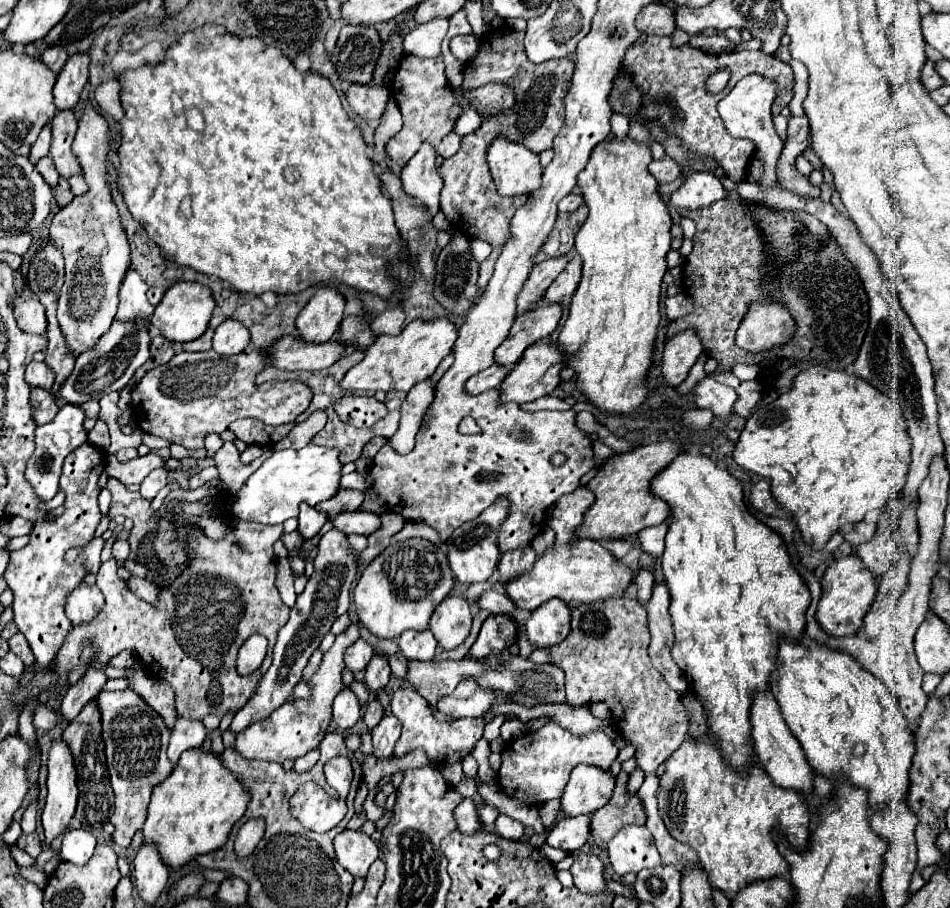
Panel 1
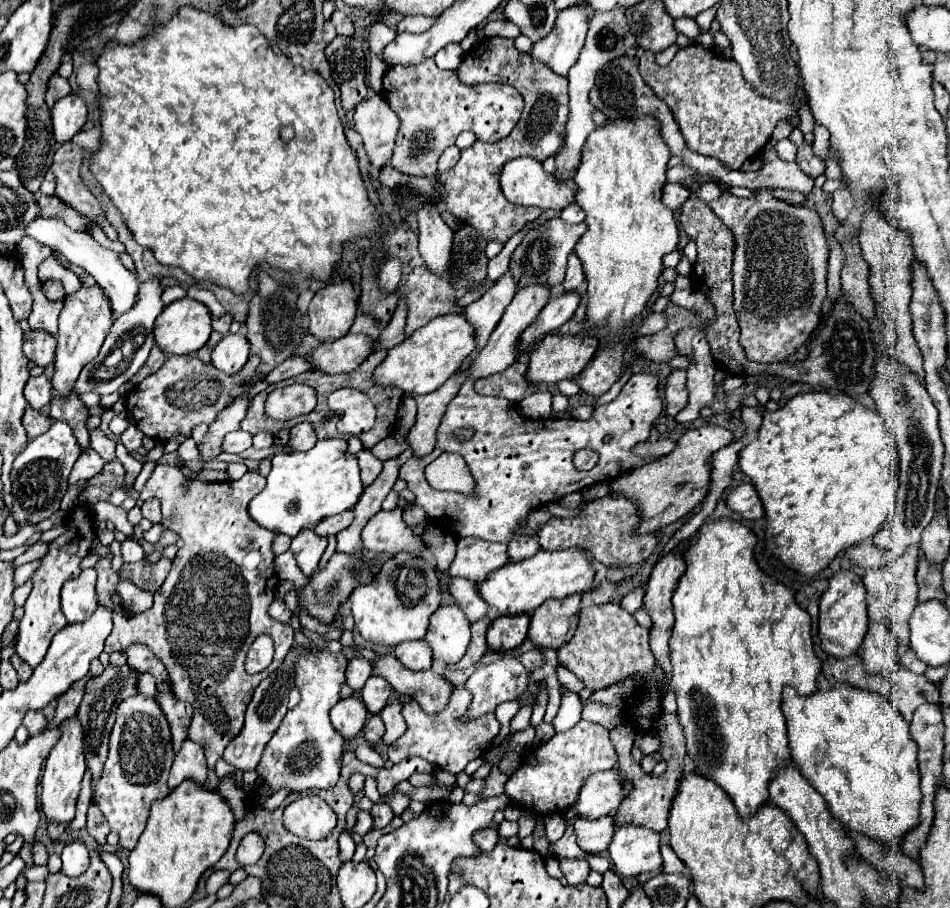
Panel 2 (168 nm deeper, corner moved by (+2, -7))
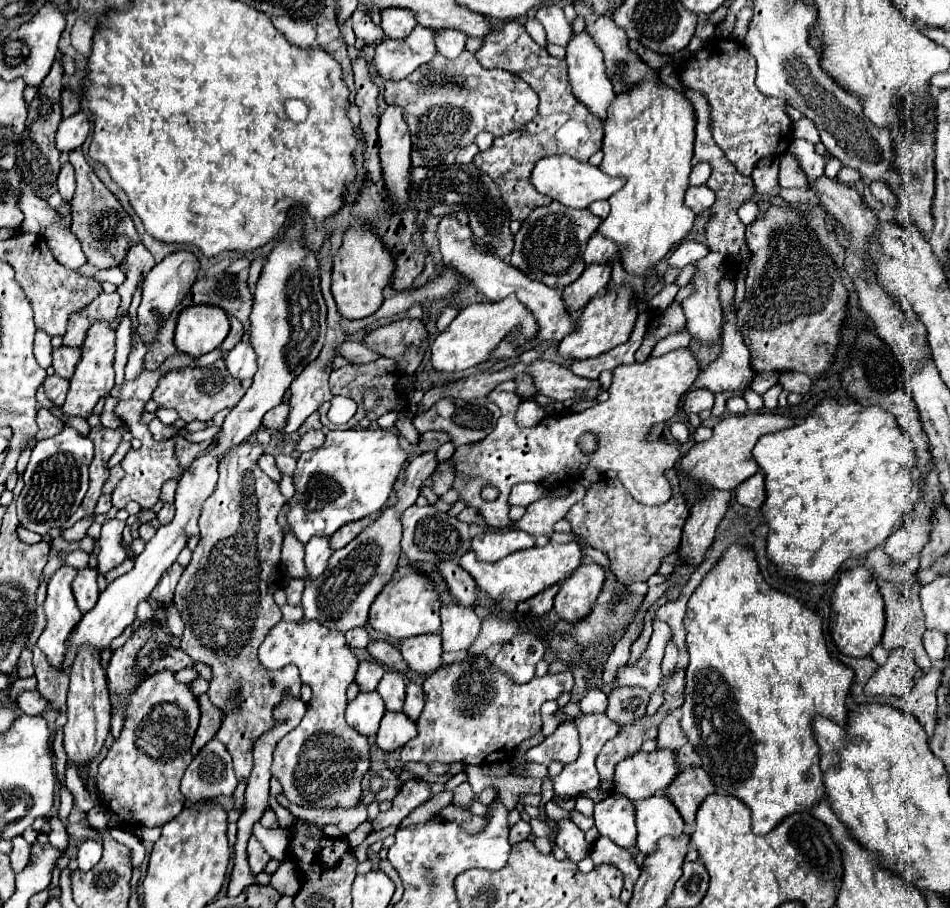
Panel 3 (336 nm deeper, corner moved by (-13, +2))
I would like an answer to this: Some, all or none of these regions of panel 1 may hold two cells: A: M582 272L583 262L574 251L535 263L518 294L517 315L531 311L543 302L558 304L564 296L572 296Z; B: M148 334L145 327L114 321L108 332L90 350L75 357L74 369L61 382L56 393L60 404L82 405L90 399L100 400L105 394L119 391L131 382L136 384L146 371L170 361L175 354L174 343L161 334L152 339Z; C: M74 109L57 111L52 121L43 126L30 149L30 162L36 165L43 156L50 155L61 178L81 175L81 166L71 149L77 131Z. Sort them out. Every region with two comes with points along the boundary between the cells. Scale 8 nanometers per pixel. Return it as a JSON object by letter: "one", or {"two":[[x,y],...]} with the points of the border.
{"A":{"two":[[574,252],[570,260],[545,289],[542,297],[544,301]]},"B":{"two":[[151,339],[149,341],[147,359],[132,375],[132,381]]},"C":{"two":[[50,125],[50,140],[49,154]]}}

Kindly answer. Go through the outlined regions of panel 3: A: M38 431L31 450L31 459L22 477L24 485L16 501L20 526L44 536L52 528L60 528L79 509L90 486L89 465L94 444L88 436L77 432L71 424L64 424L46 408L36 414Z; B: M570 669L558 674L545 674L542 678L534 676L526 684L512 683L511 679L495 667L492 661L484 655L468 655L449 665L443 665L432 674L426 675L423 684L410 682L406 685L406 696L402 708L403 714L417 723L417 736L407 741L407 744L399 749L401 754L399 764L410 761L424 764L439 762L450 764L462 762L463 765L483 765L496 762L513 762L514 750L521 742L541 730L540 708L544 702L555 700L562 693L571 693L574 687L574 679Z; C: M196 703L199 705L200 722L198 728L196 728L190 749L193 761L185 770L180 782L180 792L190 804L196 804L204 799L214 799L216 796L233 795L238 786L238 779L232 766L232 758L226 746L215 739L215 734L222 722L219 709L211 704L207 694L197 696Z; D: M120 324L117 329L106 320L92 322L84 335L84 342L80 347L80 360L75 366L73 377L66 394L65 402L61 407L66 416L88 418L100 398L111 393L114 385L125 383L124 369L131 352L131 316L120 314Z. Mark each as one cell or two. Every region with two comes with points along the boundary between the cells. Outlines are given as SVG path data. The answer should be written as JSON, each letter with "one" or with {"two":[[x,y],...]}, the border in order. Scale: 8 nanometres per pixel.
{"A":{"two":[[65,424],[54,435],[36,439]]},"B":{"two":[[422,685],[424,701],[416,721]]},"C":{"two":[[214,737],[203,746],[193,757]]},"D":{"two":[[115,329],[115,350],[112,369],[113,381],[116,384]]}}

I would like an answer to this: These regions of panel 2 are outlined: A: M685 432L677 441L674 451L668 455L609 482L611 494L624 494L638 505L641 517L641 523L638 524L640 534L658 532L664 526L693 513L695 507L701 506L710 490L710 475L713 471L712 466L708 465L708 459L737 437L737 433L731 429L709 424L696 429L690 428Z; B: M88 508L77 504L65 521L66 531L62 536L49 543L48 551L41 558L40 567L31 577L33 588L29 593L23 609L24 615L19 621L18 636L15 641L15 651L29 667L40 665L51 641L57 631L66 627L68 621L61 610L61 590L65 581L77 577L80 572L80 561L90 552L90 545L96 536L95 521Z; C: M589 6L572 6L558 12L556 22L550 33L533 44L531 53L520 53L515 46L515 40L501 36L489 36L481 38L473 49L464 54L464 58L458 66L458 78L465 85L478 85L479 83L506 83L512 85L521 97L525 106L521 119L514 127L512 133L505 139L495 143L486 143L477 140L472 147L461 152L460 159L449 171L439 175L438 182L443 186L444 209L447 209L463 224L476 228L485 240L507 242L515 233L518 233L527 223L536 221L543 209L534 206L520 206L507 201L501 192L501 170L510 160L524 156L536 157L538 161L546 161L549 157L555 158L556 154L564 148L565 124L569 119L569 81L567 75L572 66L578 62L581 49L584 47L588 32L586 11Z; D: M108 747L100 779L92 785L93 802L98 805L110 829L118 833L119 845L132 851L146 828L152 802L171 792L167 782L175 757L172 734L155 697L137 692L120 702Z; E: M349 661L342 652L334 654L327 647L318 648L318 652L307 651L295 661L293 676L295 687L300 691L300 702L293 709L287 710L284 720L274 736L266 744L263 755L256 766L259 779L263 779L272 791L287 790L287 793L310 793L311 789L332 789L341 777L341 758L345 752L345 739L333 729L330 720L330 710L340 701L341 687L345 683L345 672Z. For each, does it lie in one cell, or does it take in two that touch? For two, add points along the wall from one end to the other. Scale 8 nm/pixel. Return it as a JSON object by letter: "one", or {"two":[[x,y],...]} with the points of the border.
{"A":"one","B":"one","C":{"two":[[528,54],[531,54],[538,60],[542,60],[555,72],[566,77]]},"D":"one","E":"one"}

